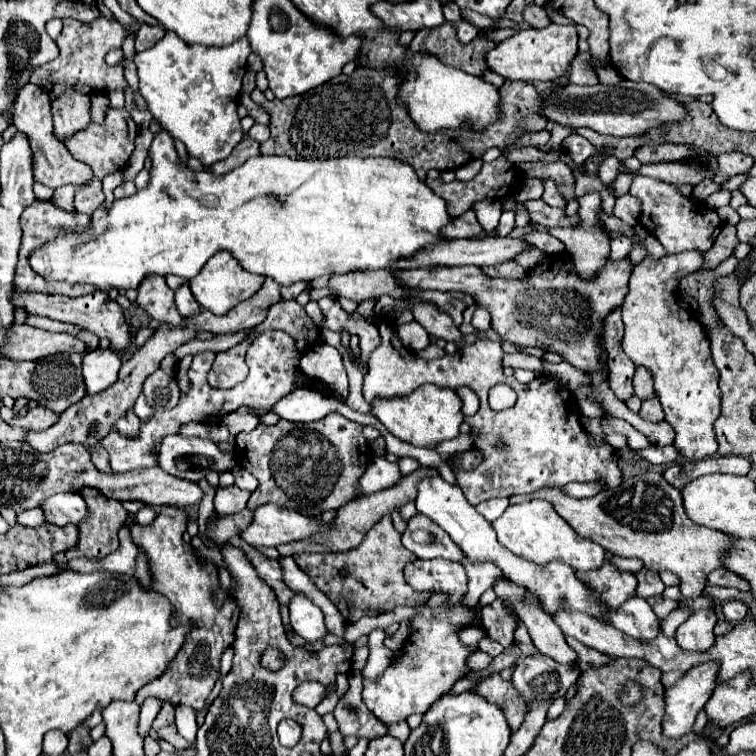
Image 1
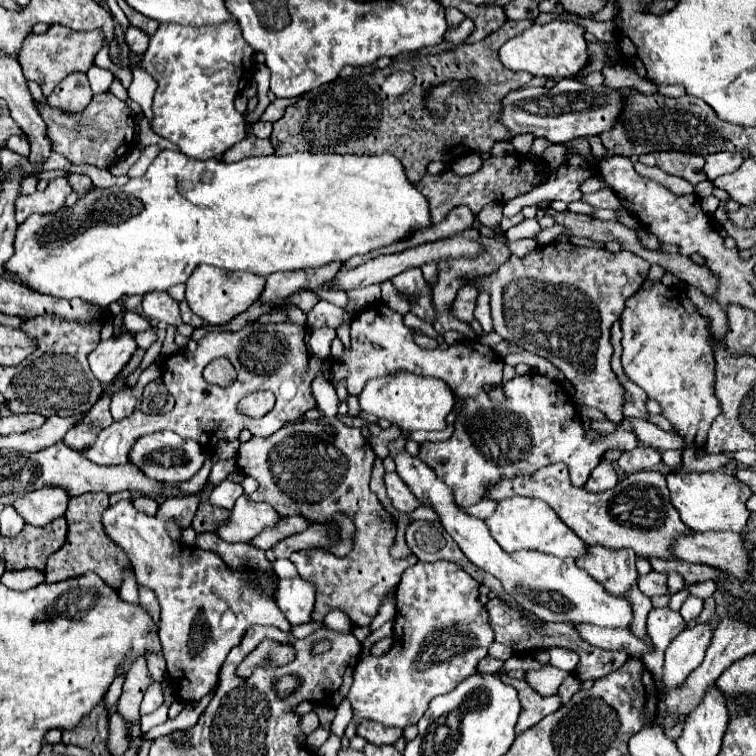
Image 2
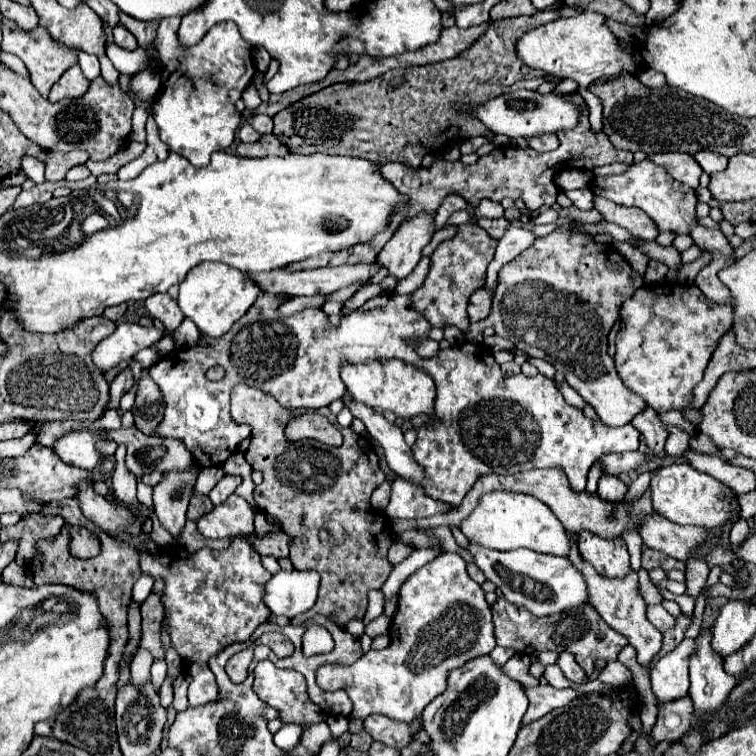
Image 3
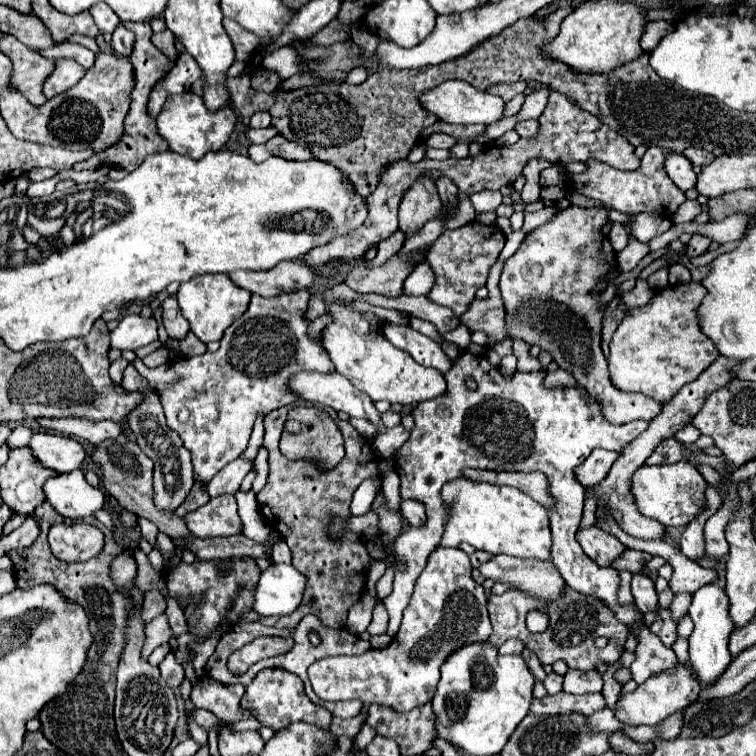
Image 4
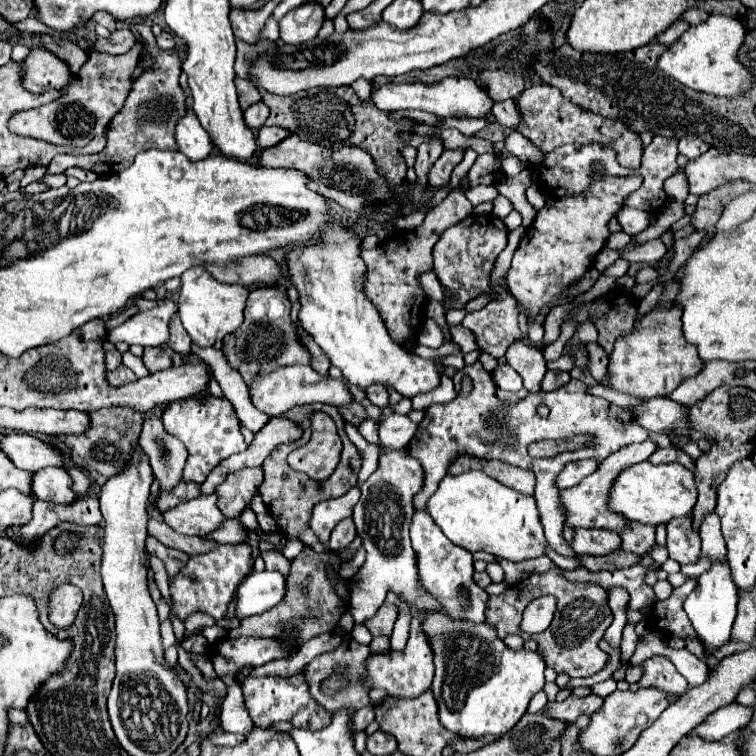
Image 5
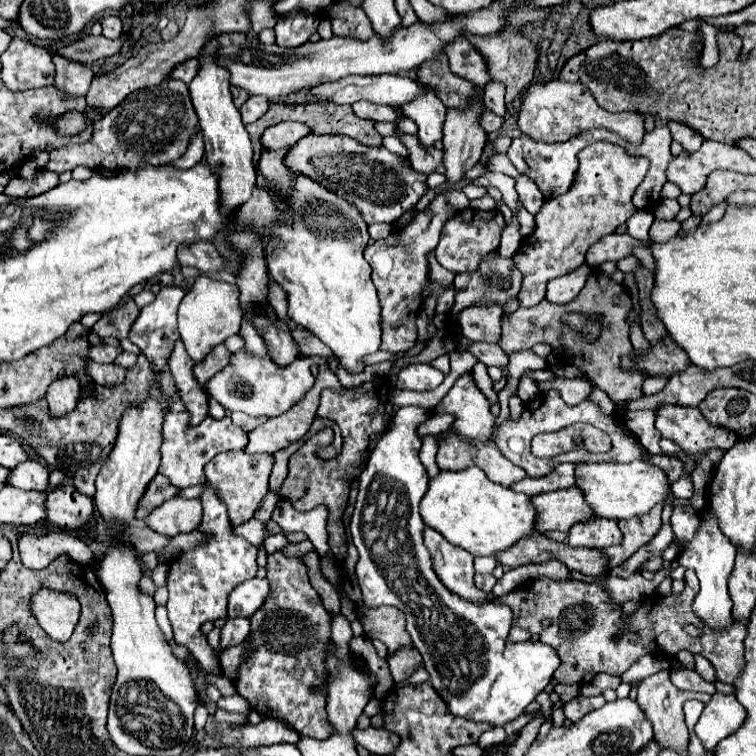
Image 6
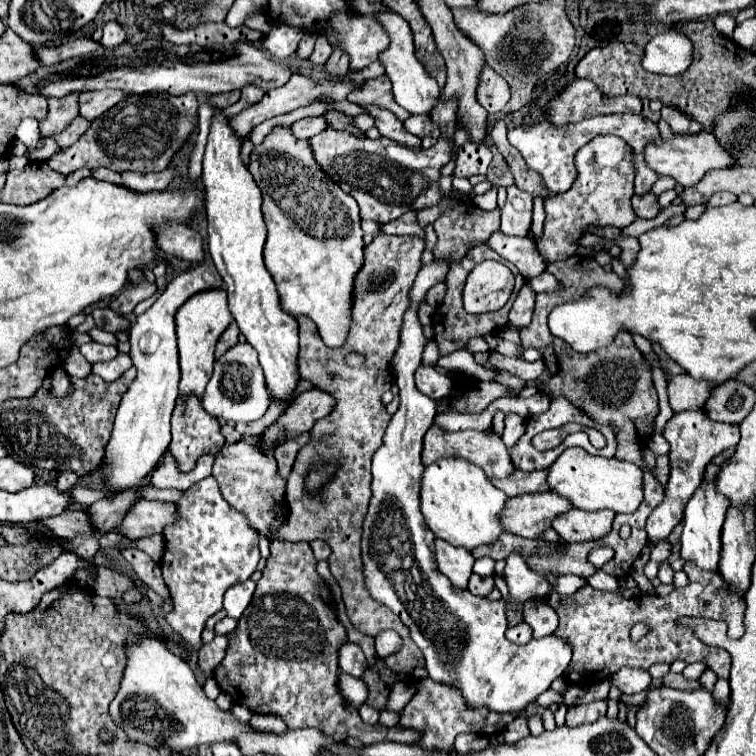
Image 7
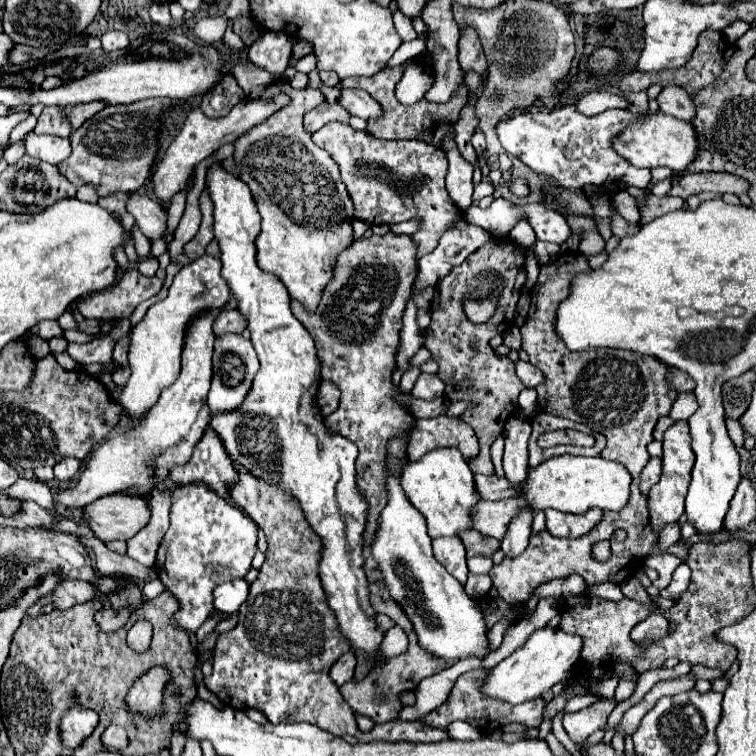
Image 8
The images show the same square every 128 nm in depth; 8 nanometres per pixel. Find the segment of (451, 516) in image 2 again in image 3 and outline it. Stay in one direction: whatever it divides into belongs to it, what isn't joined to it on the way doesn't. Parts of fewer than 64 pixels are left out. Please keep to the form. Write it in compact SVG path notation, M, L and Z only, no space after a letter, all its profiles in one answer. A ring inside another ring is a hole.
M348 392L342 396L342 400L344 400L344 406L350 408L350 412L366 424L366 430L370 432L370 436L376 442L380 442L390 470L408 482L420 484L420 480L424 480L424 468L414 460L412 448L406 446L402 430L396 424L386 422L382 414L352 400L352 396ZM468 540L466 550L472 554L476 566L484 572L484 576L502 590L502 596L510 604L524 606L534 616L550 616L556 612L568 612L590 602L588 584L568 558L540 554L528 548L520 548L514 552L500 552L500 550L484 548L478 542L474 544L472 540Z

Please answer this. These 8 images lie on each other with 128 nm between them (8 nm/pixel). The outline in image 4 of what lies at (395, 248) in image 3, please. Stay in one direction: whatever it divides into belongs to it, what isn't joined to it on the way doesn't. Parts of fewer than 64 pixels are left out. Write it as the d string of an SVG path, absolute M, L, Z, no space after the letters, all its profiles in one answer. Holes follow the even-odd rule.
M422 178L414 186L410 188L408 196L404 196L398 214L400 232L404 232L406 238L418 234L428 220L434 220L436 216L442 214L436 184L432 184L430 178Z

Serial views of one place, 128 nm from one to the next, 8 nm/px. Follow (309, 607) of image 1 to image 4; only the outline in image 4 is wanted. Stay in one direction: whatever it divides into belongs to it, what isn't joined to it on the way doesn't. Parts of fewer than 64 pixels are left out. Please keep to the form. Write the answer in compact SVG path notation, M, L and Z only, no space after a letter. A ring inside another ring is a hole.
M272 564L256 584L256 612L282 616L294 612L304 598L308 578L292 564Z

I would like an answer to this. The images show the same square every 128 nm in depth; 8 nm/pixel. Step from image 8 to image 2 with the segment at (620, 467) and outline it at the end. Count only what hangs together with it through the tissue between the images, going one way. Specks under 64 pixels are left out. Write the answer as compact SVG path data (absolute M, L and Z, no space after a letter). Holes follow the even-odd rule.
M724 470L720 472L692 472L692 474L668 474L666 476L668 488L670 488L670 496L672 496L672 504L676 506L676 510L680 512L682 522L696 530L696 532L722 532L722 530L730 530L730 532L742 532L746 528L746 522L750 518L750 510L746 506L748 498L752 496L752 490L740 482L736 476L724 474Z

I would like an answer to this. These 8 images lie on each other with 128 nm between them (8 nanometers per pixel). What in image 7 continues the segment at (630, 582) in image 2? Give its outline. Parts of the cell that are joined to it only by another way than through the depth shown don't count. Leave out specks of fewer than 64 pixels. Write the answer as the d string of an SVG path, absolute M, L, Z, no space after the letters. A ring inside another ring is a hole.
M574 508L558 516L552 528L562 536L564 542L588 542L606 536L612 530L614 516L616 512L608 512L608 510L586 512Z

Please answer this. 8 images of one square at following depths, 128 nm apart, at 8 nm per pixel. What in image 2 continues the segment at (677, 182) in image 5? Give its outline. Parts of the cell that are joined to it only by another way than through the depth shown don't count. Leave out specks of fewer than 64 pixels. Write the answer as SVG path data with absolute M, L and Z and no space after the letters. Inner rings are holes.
M652 152L652 154L642 154L640 162L646 166L658 166L660 170L680 176L688 180L690 184L698 184L706 180L704 172L704 156L698 154L684 154L684 152Z

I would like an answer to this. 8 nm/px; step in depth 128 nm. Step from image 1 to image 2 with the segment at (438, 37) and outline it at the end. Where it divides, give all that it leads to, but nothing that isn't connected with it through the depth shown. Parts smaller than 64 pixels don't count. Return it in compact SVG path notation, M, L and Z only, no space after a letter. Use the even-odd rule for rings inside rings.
M508 20L500 30L486 36L476 44L462 44L442 54L398 54L388 68L376 68L370 74L356 72L350 78L336 78L330 84L324 84L316 90L306 92L300 100L286 108L284 116L274 122L274 132L270 142L276 154L292 152L346 152L346 154L392 154L404 168L408 178L416 184L426 174L430 162L444 162L446 166L454 164L456 158L470 152L490 152L496 142L512 140L514 134L500 124L500 108L504 94L524 88L532 76L526 72L508 72L498 60L498 48L512 36L530 28L530 20L514 22ZM394 70L410 70L416 78L414 86L402 96L386 96L382 92L384 80ZM448 78L474 78L480 88L478 94L466 96L458 92L448 102L450 114L444 118L432 116L424 108L424 90L430 84L444 82Z

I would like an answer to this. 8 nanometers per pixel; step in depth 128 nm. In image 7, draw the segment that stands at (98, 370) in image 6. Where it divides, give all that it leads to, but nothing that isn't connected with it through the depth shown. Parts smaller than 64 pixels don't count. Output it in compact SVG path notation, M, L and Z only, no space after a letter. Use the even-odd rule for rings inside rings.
M72 348L68 360L64 360L62 366L74 378L84 378L84 376L90 376L92 374L92 364L80 354L78 348Z

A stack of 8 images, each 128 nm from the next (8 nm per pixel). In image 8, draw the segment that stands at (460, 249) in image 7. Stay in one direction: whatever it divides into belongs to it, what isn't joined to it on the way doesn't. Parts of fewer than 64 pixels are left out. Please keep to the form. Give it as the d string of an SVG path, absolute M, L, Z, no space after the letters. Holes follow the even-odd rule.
M326 124L320 132L312 134L312 140L338 164L358 220L368 224L390 224L422 216L422 230L416 234L418 258L432 252L440 236L452 228L456 220L464 218L446 192L444 178L448 162L440 148L420 144L420 140L382 140L346 124Z

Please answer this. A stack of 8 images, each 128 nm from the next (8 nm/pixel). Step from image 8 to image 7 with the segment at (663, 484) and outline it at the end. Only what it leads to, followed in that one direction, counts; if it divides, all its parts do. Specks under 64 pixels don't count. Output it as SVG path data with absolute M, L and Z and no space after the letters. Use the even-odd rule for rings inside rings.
M686 410L686 412L676 412L666 422L662 436L670 444L668 456L670 456L670 468L672 470L670 470L670 480L668 480L666 492L664 492L666 498L662 500L660 508L656 508L656 512L652 512L652 516L648 518L646 532L648 532L648 540L652 542L660 542L660 540L668 538L668 534L674 530L674 526L682 520L686 500L692 498L694 490L702 482L702 474L704 474L706 464L714 456L724 452L726 448L736 446L740 440L740 430L736 424L724 424L724 422L708 420L702 410Z

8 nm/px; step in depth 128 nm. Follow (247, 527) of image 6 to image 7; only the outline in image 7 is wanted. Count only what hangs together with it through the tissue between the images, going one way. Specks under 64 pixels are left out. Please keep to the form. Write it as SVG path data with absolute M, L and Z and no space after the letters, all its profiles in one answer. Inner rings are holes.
M380 234L372 240L372 244L368 244L364 248L364 268L356 274L356 308L352 312L354 322L352 322L352 336L348 336L348 344L344 348L328 348L318 332L316 332L316 324L306 316L297 318L299 324L299 354L298 354L298 372L302 378L314 382L318 388L322 388L324 392L328 392L334 400L336 406L334 410L320 418L314 428L310 430L312 434L312 442L308 446L304 446L294 462L294 468L286 480L286 502L290 506L290 518L278 526L272 528L272 536L276 540L282 542L298 542L298 540L306 540L306 536L310 536L308 540L324 540L328 542L328 546L332 548L332 554L328 558L330 570L334 574L334 578L338 580L340 588L342 588L342 600L346 604L346 612L350 622L354 624L356 630L360 630L362 634L368 636L378 636L382 630L396 630L402 638L402 648L398 652L394 652L392 656L384 658L384 664L374 664L370 670L366 670L362 674L364 680L368 680L368 688L370 688L370 696L368 696L368 704L376 710L382 710L388 698L390 688L394 686L394 682L398 680L408 680L408 682L418 682L420 678L426 678L426 668L424 668L424 656L422 652L416 648L416 644L412 644L412 638L408 634L408 628L400 622L400 618L390 610L384 608L382 604L378 604L376 600L372 600L368 596L368 590L364 586L364 578L362 578L362 560L360 560L360 524L364 518L364 508L368 508L368 492L370 492L370 460L372 454L380 448L382 444L382 436L384 430L390 422L390 414L386 412L386 406L382 404L382 394L388 392L392 388L390 384L390 360L396 352L396 348L400 346L400 328L404 324L404 314L410 308L410 288L422 268L422 252L424 252L424 240L420 236L388 236L388 234ZM348 352L362 352L366 354L366 368L350 368L344 364L344 356ZM324 464L340 464L336 466L336 474L332 476L332 480L328 480L328 484L322 484L320 490L316 492L308 492L306 490L306 478L308 472L312 472L316 466L324 466Z

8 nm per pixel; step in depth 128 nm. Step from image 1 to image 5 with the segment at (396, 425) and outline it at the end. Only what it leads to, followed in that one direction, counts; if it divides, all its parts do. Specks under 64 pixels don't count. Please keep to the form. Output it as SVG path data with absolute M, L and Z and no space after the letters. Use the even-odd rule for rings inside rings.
M330 222L328 228L322 232L322 240L318 246L298 246L288 252L288 266L290 266L288 278L294 282L294 286L300 292L300 304L302 304L300 314L298 314L300 326L314 336L316 344L324 350L324 354L330 358L330 362L342 370L342 376L350 384L354 384L362 390L378 384L384 388L392 388L406 398L414 398L416 394L430 392L440 384L440 376L438 376L434 362L424 360L424 358L408 352L406 346L396 344L390 338L376 306L364 296L364 292L362 292L364 262L360 260L360 246L358 246L356 234L352 230L342 228L336 222Z

